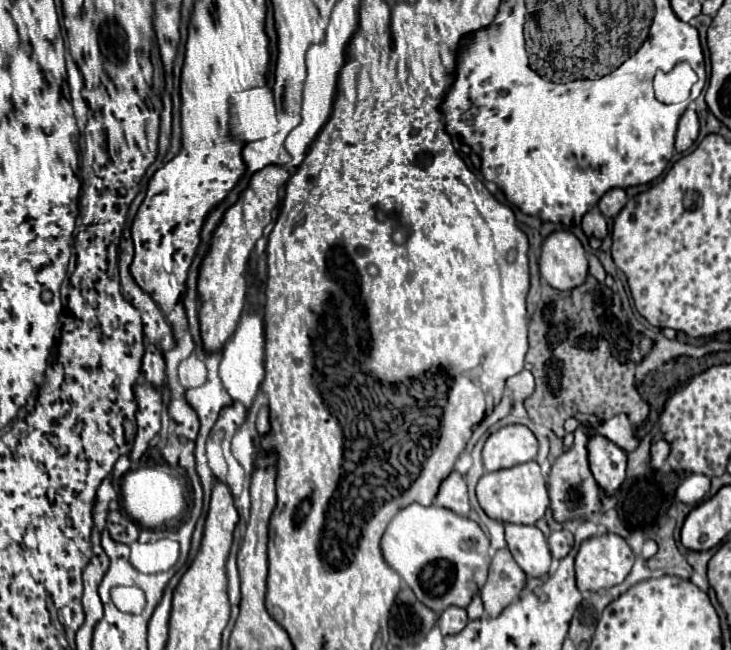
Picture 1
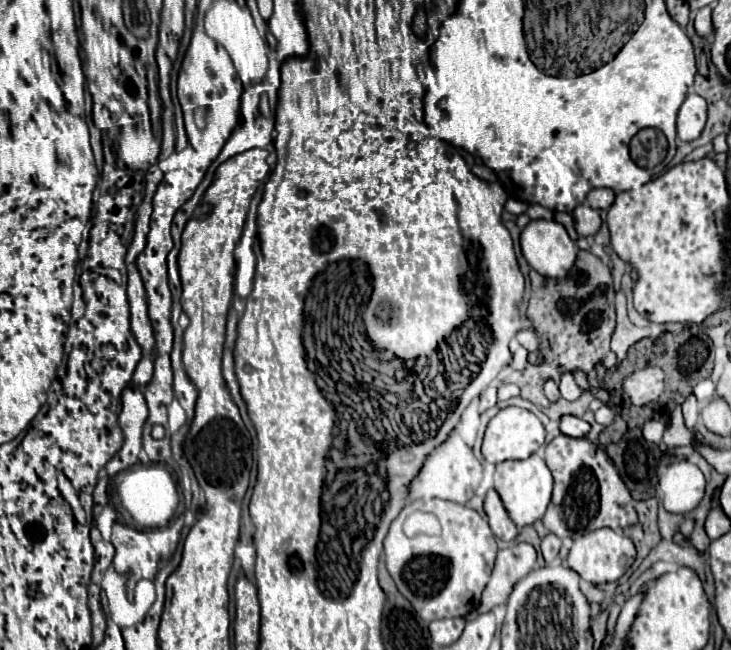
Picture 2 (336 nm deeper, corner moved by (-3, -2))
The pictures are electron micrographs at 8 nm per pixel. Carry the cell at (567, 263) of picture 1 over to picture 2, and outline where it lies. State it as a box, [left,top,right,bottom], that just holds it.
[519,220,577,278]

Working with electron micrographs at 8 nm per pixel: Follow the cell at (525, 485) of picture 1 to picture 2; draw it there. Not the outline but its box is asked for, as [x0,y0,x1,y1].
[495,452,553,528]

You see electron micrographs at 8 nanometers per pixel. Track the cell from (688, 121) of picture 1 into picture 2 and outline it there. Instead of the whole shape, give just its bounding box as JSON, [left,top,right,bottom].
[677,92,707,142]

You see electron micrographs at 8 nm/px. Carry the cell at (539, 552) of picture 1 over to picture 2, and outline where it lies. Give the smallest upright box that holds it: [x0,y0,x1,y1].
[483,488,517,542]

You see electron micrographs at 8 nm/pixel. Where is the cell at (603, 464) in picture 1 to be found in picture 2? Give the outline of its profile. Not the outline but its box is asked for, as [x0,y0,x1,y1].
[559,414,591,438]

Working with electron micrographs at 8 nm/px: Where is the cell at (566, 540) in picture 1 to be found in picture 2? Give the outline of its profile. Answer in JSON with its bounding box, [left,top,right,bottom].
[541,534,561,564]

